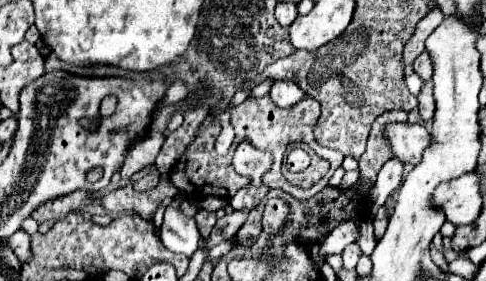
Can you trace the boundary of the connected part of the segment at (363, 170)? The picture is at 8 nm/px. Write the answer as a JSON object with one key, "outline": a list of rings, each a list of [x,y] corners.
{"outline":[[[388,111],[388,113],[380,115],[374,121],[370,137],[368,137],[368,147],[366,147],[364,155],[358,161],[360,163],[360,181],[358,181],[358,185],[364,185],[364,183],[374,185],[376,175],[382,169],[382,165],[388,159],[392,159],[392,153],[390,153],[390,149],[386,147],[386,143],[382,139],[382,127],[390,121],[406,121],[406,113],[404,111]]]}

